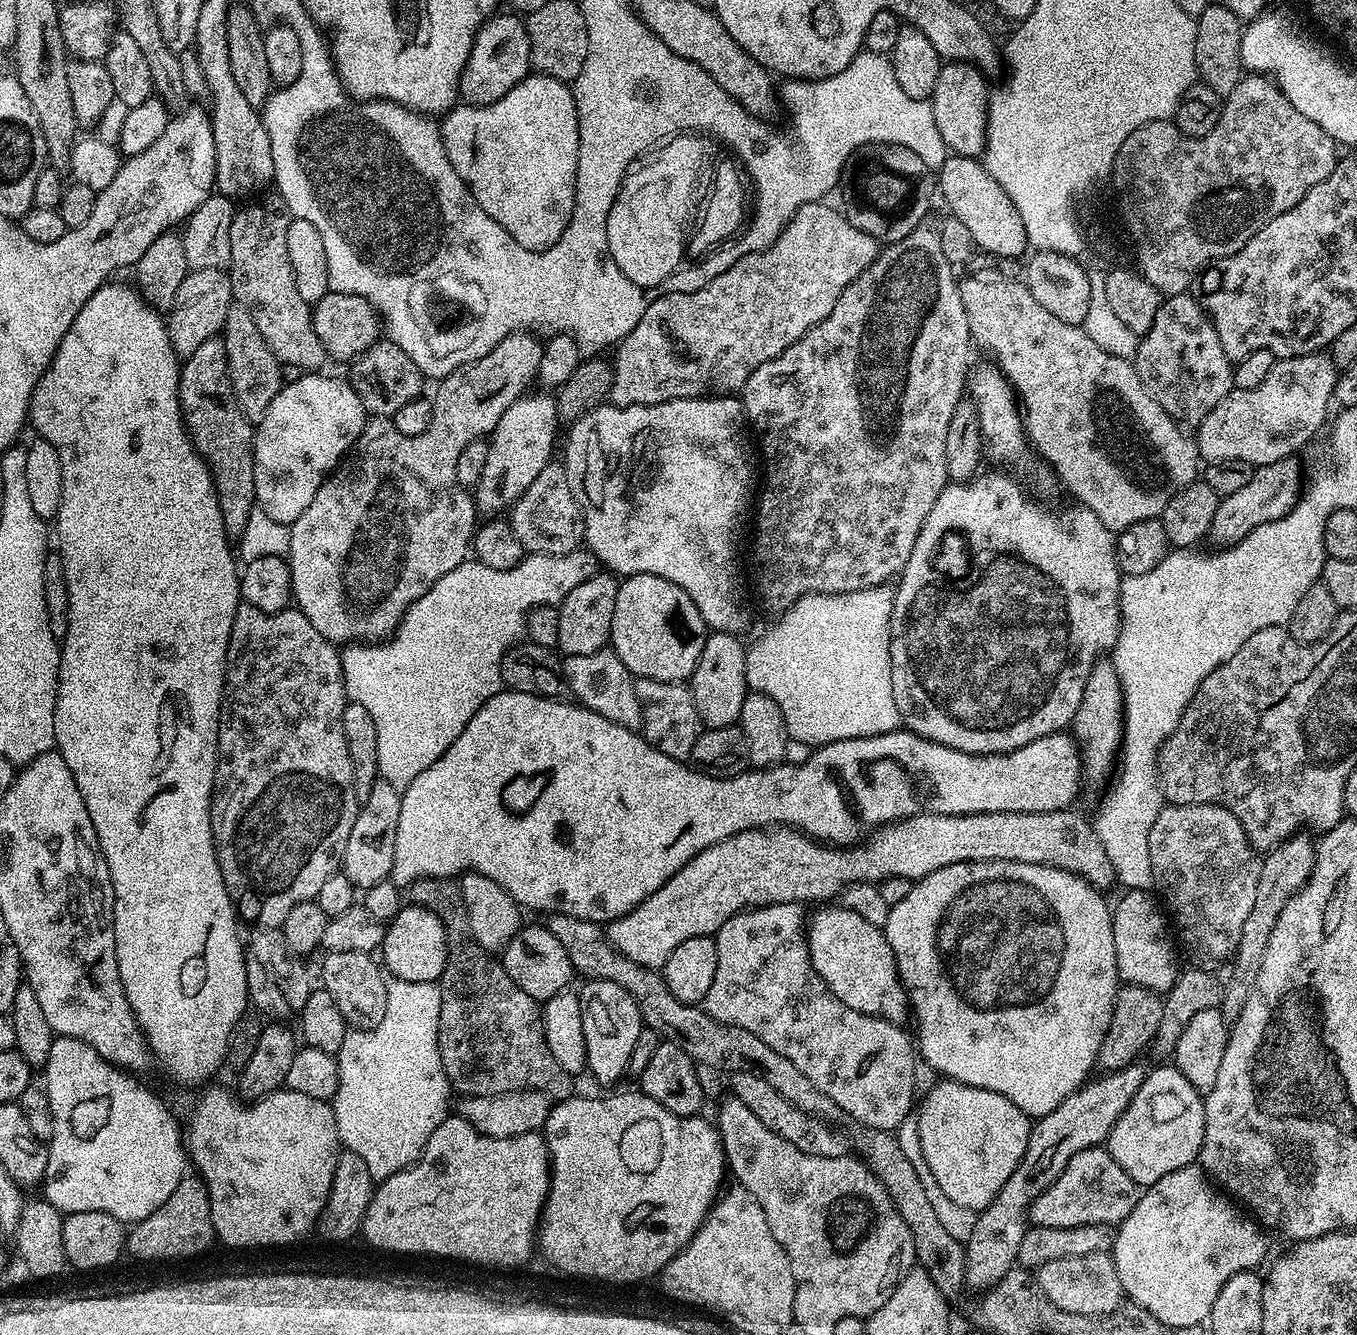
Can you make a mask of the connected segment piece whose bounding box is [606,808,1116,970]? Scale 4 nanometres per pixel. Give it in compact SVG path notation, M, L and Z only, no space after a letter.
M1059 808L1058 810L1054 810L1053 812L979 812L978 814L966 814L965 816L947 816L946 814L938 814L937 812L925 812L923 810L916 813L914 816L908 816L904 820L898 820L895 822L889 822L883 826L877 827L875 829L876 833L873 834L872 837L869 838L868 841L865 839L863 842L857 843L855 846L833 846L830 844L825 844L819 840L813 840L811 836L805 836L803 832L790 828L787 826L773 826L771 828L751 828L750 830L746 830L745 832L739 832L738 834L734 834L730 838L726 838L722 842L718 842L714 846L710 846L706 850L702 850L702 854L698 854L695 856L693 860L688 860L686 862L686 866L682 866L682 870L678 870L678 874L674 874L674 878L670 878L667 880L661 888L658 890L654 890L654 894L650 894L650 898L646 898L644 901L640 903L638 907L634 910L630 910L625 914L622 918L618 918L617 920L611 921L607 925L606 935L608 937L608 941L616 947L622 955L626 958L630 958L630 962L638 962L642 966L646 966L647 968L654 968L657 970L663 969L664 963L666 962L666 958L670 958L670 954L674 954L674 950L678 950L678 946L682 946L682 942L686 942L686 938L698 938L699 936L712 936L722 925L725 924L727 920L730 919L734 914L738 914L739 912L743 912L749 908L765 908L766 906L770 906L771 904L798 904L801 906L809 906L808 904L812 904L815 900L824 900L820 902L832 902L839 897L840 893L844 891L844 889L849 888L851 884L875 884L879 885L881 880L911 880L913 882L917 880L921 880L922 878L926 878L926 874L934 874L934 870L942 870L942 866L954 866L958 862L998 862L1001 860L1002 862L1030 862L1031 864L1038 864L1040 866L1050 866L1051 868L1061 868L1062 870L1066 870L1067 872L1073 872L1076 876L1081 876L1087 884L1091 884L1093 888L1098 888L1101 890L1107 890L1111 884L1114 884L1116 880L1116 875L1114 874L1114 866L1110 866L1110 858L1106 858L1106 850L1102 850L1102 842L1098 838L1098 834L1096 833L1093 821L1091 819L1088 820L1084 816L1079 816L1078 813L1072 812L1076 810L1069 810L1068 808Z

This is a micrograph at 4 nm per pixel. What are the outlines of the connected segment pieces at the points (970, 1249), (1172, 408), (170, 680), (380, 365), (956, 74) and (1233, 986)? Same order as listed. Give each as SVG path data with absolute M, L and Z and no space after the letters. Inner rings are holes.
M1133 1062L1116 1072L1104 1072L1100 1077L1089 1079L1080 1085L1050 1114L1039 1117L1032 1124L1032 1133L1026 1146L1026 1154L1018 1162L1014 1174L1006 1178L1006 1186L998 1190L996 1197L986 1207L979 1209L974 1230L966 1242L964 1254L964 1283L970 1289L987 1290L997 1284L1018 1264L1018 1246L1022 1246L1024 1233L1030 1227L1028 1207L1040 1192L1062 1174L1062 1170L1078 1154L1078 1150L1095 1148L1108 1139L1114 1122L1130 1106L1138 1086L1142 1086L1146 1075L1143 1063Z
M1192 294L1161 299L1154 326L1150 326L1145 336L1139 337L1134 363L1144 389L1172 415L1173 420L1188 426L1199 424L1210 410L1214 410L1214 406L1218 406L1218 402L1222 402L1222 398L1233 391L1233 361L1229 360L1226 350L1222 350L1222 342L1218 342L1218 332L1214 330L1212 320L1204 313L1199 299Z
M109 282L109 283L106 283L106 284L104 284L104 285L102 285L102 287L101 287L101 288L100 288L100 289L98 289L98 291L96 291L96 293L94 293L94 294L93 294L93 296L92 296L92 297L90 297L90 299L89 299L89 300L88 300L88 301L87 301L87 302L86 302L86 306L82 306L82 310L78 310L78 314L77 314L77 315L76 315L76 317L75 317L75 318L74 318L74 322L73 322L73 323L72 323L72 325L71 325L71 326L70 326L70 330L66 330L66 334L65 334L65 335L64 335L64 337L63 337L63 338L62 338L62 342L61 342L61 343L60 343L60 345L59 345L59 346L58 346L58 348L57 348L57 350L56 350L56 353L55 353L55 354L54 354L54 356L53 356L53 358L52 358L52 360L51 360L51 361L50 361L50 363L49 363L49 364L48 364L48 368L47 368L47 369L45 369L45 371L44 371L44 373L42 373L42 374L41 374L41 376L40 376L40 380L39 380L39 382L37 382L37 383L36 383L36 388L35 388L35 389L34 389L34 390L33 390L33 392L32 392L32 401L30 401L30 402L29 402L29 404L28 404L28 420L29 420L29 421L30 421L30 424L31 424L31 427L32 427L32 424L33 424L33 426L34 426L34 427L36 427L36 433L35 433L35 435L36 435L36 436L37 436L37 437L39 437L39 439L42 439L42 440L45 440L45 441L46 441L46 442L50 442L50 446L54 446L54 447L55 447L55 448L56 448L56 449L57 449L57 450L58 450L58 458L59 458L59 459L60 459L60 461L61 461L61 462L62 462L62 498L61 498L61 499L60 499L60 505L59 505L59 506L58 506L58 510L57 510L57 511L56 511L56 514L55 514L55 517L54 517L54 525L55 525L55 524L56 524L56 536L57 536L57 538L58 538L58 539L60 539L60 549L58 549L58 555L59 555L59 557L60 557L60 561L62 561L62 562L63 562L63 563L64 563L64 581L65 581L65 582L66 582L66 590L67 590L67 591L68 591L68 611L67 611L67 613L66 613L66 623L65 623L65 624L64 624L64 625L63 625L63 628L62 628L62 631L64 631L64 636L63 636L63 632L62 632L62 643L61 643L61 644L60 644L60 677L59 677L59 678L58 678L58 682L57 682L57 683L56 683L56 709L55 709L55 710L54 710L54 734L55 734L55 735L56 735L56 742L55 742L55 745L54 745L54 748L55 748L55 751L57 751L57 752L59 752L59 754L60 754L60 757L61 757L61 758L63 758L63 760L64 760L64 761L65 761L65 762L66 762L66 766L70 766L70 774L74 774L74 782L75 782L75 783L76 783L76 785L77 785L77 786L78 786L78 790L79 790L79 791L80 791L80 793L81 793L81 794L82 794L82 802L86 802L86 810L87 810L87 811L88 811L88 813L89 813L89 814L90 814L90 822L94 822L94 830L95 830L95 831L96 831L96 837L97 837L97 838L98 838L98 842L99 842L99 843L100 843L100 854L101 854L101 856L103 856L103 857L104 857L104 864L105 864L105 865L106 865L106 867L108 867L108 882L109 882L109 884L111 884L111 886L112 886L112 925L113 925L113 926L114 926L114 942L115 942L115 943L116 943L116 957L117 957L117 958L118 958L118 970L119 970L119 971L120 971L120 981L121 981L121 982L122 982L122 986L123 986L123 987L124 987L124 993L125 993L125 994L126 994L126 998L127 998L127 999L128 999L128 1001L129 1001L129 1002L130 1002L130 1006L131 1006L131 1007L132 1007L132 1013L134 1013L134 1015L135 1015L135 1016L136 1016L136 1021L137 1021L137 1022L138 1022L138 1026L139 1026L139 1027L140 1027L140 1028L141 1028L141 1030L142 1030L142 1031L144 1031L144 1037L146 1037L146 1038L147 1038L147 1039L148 1039L148 1046L149 1046L149 1049L150 1049L150 1051L151 1051L151 1053L152 1053L152 1055L153 1055L153 1057L155 1057L155 1059L156 1059L156 1060L157 1060L157 1061L158 1061L158 1064L159 1064L159 1060L160 1060L160 1064L161 1064L161 1066L162 1066L162 1067L164 1067L164 1068L165 1068L165 1070L166 1070L166 1071L168 1071L168 1072L169 1072L169 1074L170 1074L170 1075L172 1075L172 1076L173 1076L173 1078L174 1078L174 1079L176 1079L176 1080L177 1080L177 1082L178 1082L178 1083L180 1083L180 1084L200 1084L200 1083L201 1083L201 1084L200 1084L200 1085L203 1085L203 1084L204 1084L204 1083L205 1083L205 1082L208 1082L208 1081L204 1081L204 1082L203 1082L203 1080L208 1080L208 1079L210 1079L210 1078L211 1078L211 1076L212 1076L212 1075L214 1075L214 1074L215 1074L215 1072L216 1072L216 1071L218 1071L218 1070L219 1070L219 1068L220 1068L220 1067L221 1067L221 1068L222 1068L222 1069L223 1069L223 1068L224 1068L224 1067L225 1067L225 1064L226 1064L226 1057L227 1057L227 1055L228 1055L228 1043L229 1043L229 1042L230 1042L230 1030L234 1030L234 1026L235 1026L235 1025L236 1025L236 1024L237 1024L237 1023L238 1023L238 1021L240 1021L240 1018L241 1018L241 1016L243 1016L243 1015L245 1015L245 1012L246 1012L246 1009L247 1009L247 1008L248 1008L248 1007L249 1007L249 1002L248 1002L248 991L247 991L247 990L246 990L246 948L245 948L245 945L244 945L244 948L243 948L243 946L242 946L242 945L240 945L240 936L239 936L239 934L238 934L238 933L236 933L236 924L237 924L237 925L238 925L238 917L237 917L237 915L236 915L236 910L235 910L235 908L233 908L233 907L232 907L232 900L231 900L231 898L230 898L230 897L229 897L229 896L228 896L228 891L227 891L227 890L226 890L226 886L225 886L225 885L224 885L224 883L223 883L223 882L222 882L222 874L221 874L221 873L220 873L220 867L219 867L219 866L218 866L218 858L217 858L217 857L216 857L216 847L214 847L214 845L213 845L213 844L212 844L212 780L213 780L213 779L214 779L214 778L215 778L215 776L216 776L216 758L217 758L217 754L216 754L216 743L217 743L217 742L218 742L218 730L219 730L219 729L220 729L220 713L221 713L221 711L222 711L222 701L223 701L223 698L224 698L224 674L225 674L225 671L226 671L226 665L227 665L227 663L228 663L228 635L229 635L229 634L230 634L230 630L231 630L231 629L232 629L232 627L233 627L233 626L234 626L234 614L235 614L235 613L236 613L236 609L237 609L237 608L239 608L239 607L240 607L240 605L241 605L241 603L242 603L242 601L241 601L241 598L240 598L240 578L239 578L239 575L238 575L238 560L237 560L237 557L236 557L236 556L235 556L235 555L234 555L234 548L233 548L233 545L232 545L232 548L231 548L231 546L230 546L230 545L228 545L228 543L230 543L230 537L229 537L229 535L228 535L228 531L227 531L227 530L226 530L226 529L225 529L225 528L224 528L224 519L223 519L223 518L222 518L222 512L221 512L221 510L220 510L220 503L219 503L219 502L218 502L218 498L217 498L217 497L216 497L216 487L215 487L215 486L214 486L214 482L213 482L213 481L212 481L212 471L210 471L210 470L209 470L209 468L208 468L208 465L207 465L207 464L205 464L205 462L204 462L204 457L202 457L202 456L199 456L199 455L198 455L198 453L197 453L197 452L196 452L196 448L195 448L195 446L193 446L193 444L192 444L192 439L191 439L191 438L190 438L190 437L188 437L188 430L187 430L187 428L185 428L185 427L184 427L184 418L183 418L183 416L181 416L181 414L180 414L180 399L179 399L179 398L178 398L178 382L179 382L179 381L180 381L180 365L181 365L181 361L180 361L180 360L179 360L179 359L178 359L178 357L177 357L177 354L176 354L176 351L175 351L175 350L173 350L173 349L172 349L172 343L171 343L171 342L170 342L170 338L169 338L169 337L168 337L168 325L167 325L167 323L166 323L166 320L165 320L165 317L164 317L164 316L163 316L163 315L161 315L161 313L160 313L160 312L159 312L159 311L157 311L157 309L156 309L156 308L155 308L155 307L153 307L153 305L151 305L151 304L149 304L149 303L148 303L148 301L147 301L147 300L145 300L145 299L144 299L144 297L143 297L143 296L141 296L141 295L140 295L140 293L139 293L139 291L137 291L137 289L136 289L136 288L135 288L135 287L132 287L132 286L129 286L129 288L127 288L127 286L126 286L126 285L124 285L124 284L115 284L115 282Z
M380 338L376 343L351 361L352 388L362 398L365 413L372 418L390 418L414 398L425 391L426 377L423 372L410 362L410 354L402 350L396 343L387 338Z
M954 60L941 63L938 82L934 85L934 94L930 98L934 110L934 122L938 126L938 134L942 134L942 142L946 142L949 153L957 156L983 157L986 146L986 126L988 125L988 97L990 84L987 84L985 73L975 64L966 60Z
M1297 834L1284 840L1278 847L1271 849L1261 859L1258 874L1258 890L1254 894L1254 906L1242 925L1242 934L1238 938L1236 951L1231 957L1232 977L1224 984L1224 996L1219 1004L1221 1014L1225 1020L1235 1022L1238 1014L1242 1014L1242 1006L1246 1004L1248 989L1252 980L1262 966L1262 954L1266 954L1266 942L1270 942L1270 930L1274 930L1274 922L1282 914L1286 902L1308 880L1316 861L1316 844L1308 834ZM1312 839L1312 840L1311 840ZM1268 856L1268 857L1267 857Z

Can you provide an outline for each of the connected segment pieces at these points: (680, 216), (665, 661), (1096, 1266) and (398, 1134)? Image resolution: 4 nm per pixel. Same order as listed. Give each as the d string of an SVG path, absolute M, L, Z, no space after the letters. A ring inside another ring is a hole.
M676 134L664 140L659 149L664 160L645 159L637 163L620 183L620 193L616 196L614 206L610 206L610 218L606 218L606 242L610 254L618 270L622 270L630 282L645 290L659 289L685 263L686 233L694 216L692 203L696 200L696 183L704 168L704 144L699 139L703 140L696 134Z
M634 574L623 577L619 581L618 598L614 598L614 618L612 619L612 635L610 647L622 658L622 662L636 678L654 678L658 682L684 682L691 677L698 666L698 658L702 658L702 646L706 646L706 638L710 629L702 614L698 614L698 606L682 590L682 586L674 586L674 582L666 582L666 578L658 578L654 574Z
M1106 1252L1098 1254L1082 1254L1074 1258L1054 1258L1054 1262L1046 1262L1035 1269L1035 1287L1054 1306L1066 1310L1070 1314L1083 1316L1109 1316L1121 1307L1124 1287L1120 1285L1116 1263Z
M388 974L384 976L384 986L386 988L386 1012L382 1014L382 1020L378 1022L378 1026L367 1030L350 1030L342 1042L340 1051L335 1055L336 1065L338 1066L338 1090L330 1101L334 1110L336 1125L338 1126L341 1145L347 1151L358 1154L362 1158L362 1162L366 1162L366 1170L370 1170L372 1179L376 1182L411 1169L416 1159L422 1154L424 1143L428 1141L430 1134L434 1134L434 1130L450 1115L450 1108L448 1108L450 1085L448 1075L444 1073L444 1067L438 1054L438 1014L442 1006L442 994L440 993L439 983L406 982L402 978Z

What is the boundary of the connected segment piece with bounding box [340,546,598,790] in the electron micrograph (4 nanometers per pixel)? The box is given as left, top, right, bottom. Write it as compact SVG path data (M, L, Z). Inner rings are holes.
M584 546L575 548L570 554L558 554L557 556L534 552L525 555L524 559L518 562L518 566L514 566L510 570L490 570L490 566L482 566L476 559L469 558L464 563L454 566L454 570L450 570L450 574L438 578L438 582L434 582L434 586L430 586L430 590L426 590L426 594L422 594L422 598L418 598L418 602L409 606L407 614L400 622L400 627L392 633L389 639L383 642L357 642L345 647L340 658L344 671L344 690L351 703L366 706L366 710L370 710L370 718L374 718L374 730L378 730L379 779L390 782L390 786L403 790L410 786L410 782L414 782L414 778L418 778L418 774L422 774L422 770L426 770L426 766L438 762L438 758L442 758L442 754L446 754L446 750L454 742L454 738L458 738L458 734L462 734L462 730L466 730L470 718L474 718L474 714L478 714L480 707L487 700L498 695L504 688L504 679L500 673L500 660L514 645L521 643L526 632L528 613L538 604L558 606L564 601L566 594L570 590L574 590L574 586L586 582L586 578L595 576L597 571L596 556Z

